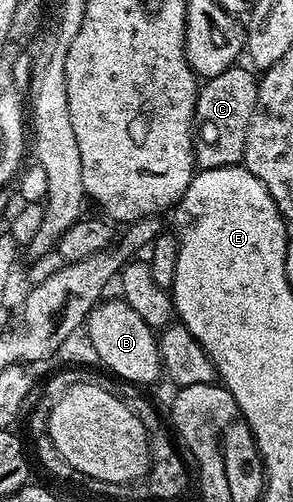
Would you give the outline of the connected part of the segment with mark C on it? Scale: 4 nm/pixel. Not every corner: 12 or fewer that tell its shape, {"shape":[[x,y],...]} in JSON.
{"shape":[[236,65],[200,86],[196,168],[243,162],[259,88]]}

